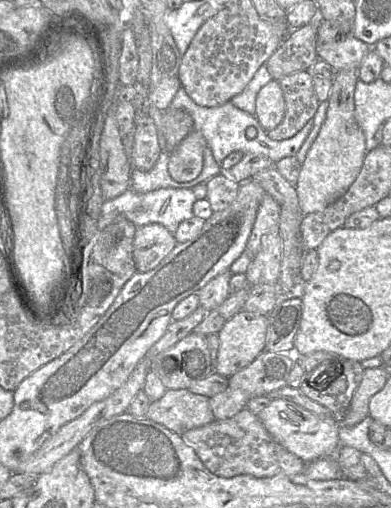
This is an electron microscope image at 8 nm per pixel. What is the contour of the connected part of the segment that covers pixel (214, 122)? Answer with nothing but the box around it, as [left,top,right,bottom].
[170,86,314,166]

